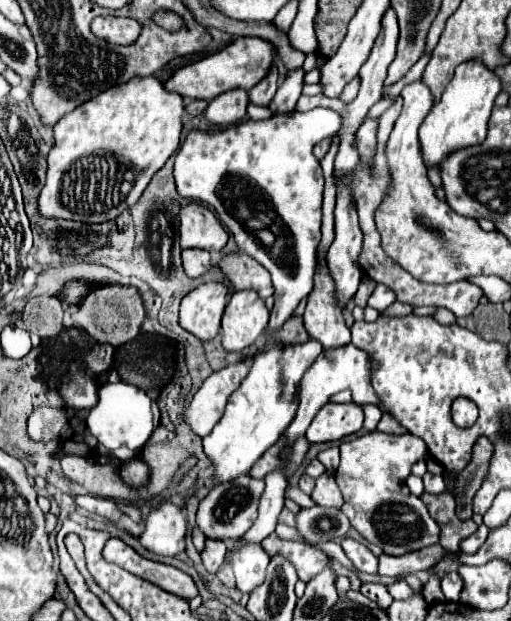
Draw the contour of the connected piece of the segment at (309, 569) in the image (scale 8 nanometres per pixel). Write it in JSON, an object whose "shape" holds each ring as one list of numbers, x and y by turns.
{"shape":[[306,545,304,553,286,553,286,557,296,565,298,577,306,583,314,573,322,571,322,565,326,563,326,555,320,549,314,549]]}

